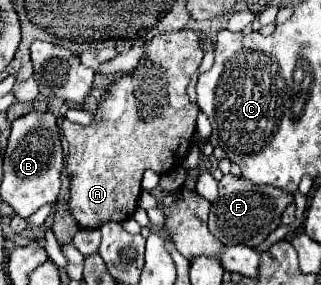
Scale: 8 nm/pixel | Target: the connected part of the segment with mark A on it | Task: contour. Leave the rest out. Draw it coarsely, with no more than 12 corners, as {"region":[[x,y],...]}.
{"region":[[155,36],[109,86],[99,124],[61,122],[81,228],[123,222],[143,172],[189,152],[203,60]]}

